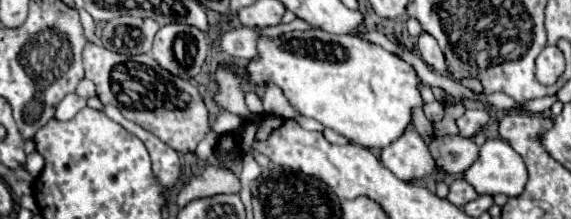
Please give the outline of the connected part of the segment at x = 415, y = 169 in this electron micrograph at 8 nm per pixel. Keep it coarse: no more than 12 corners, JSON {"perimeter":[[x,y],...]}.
{"perimeter":[[414,125],[380,159],[402,181],[430,177],[434,159]]}

